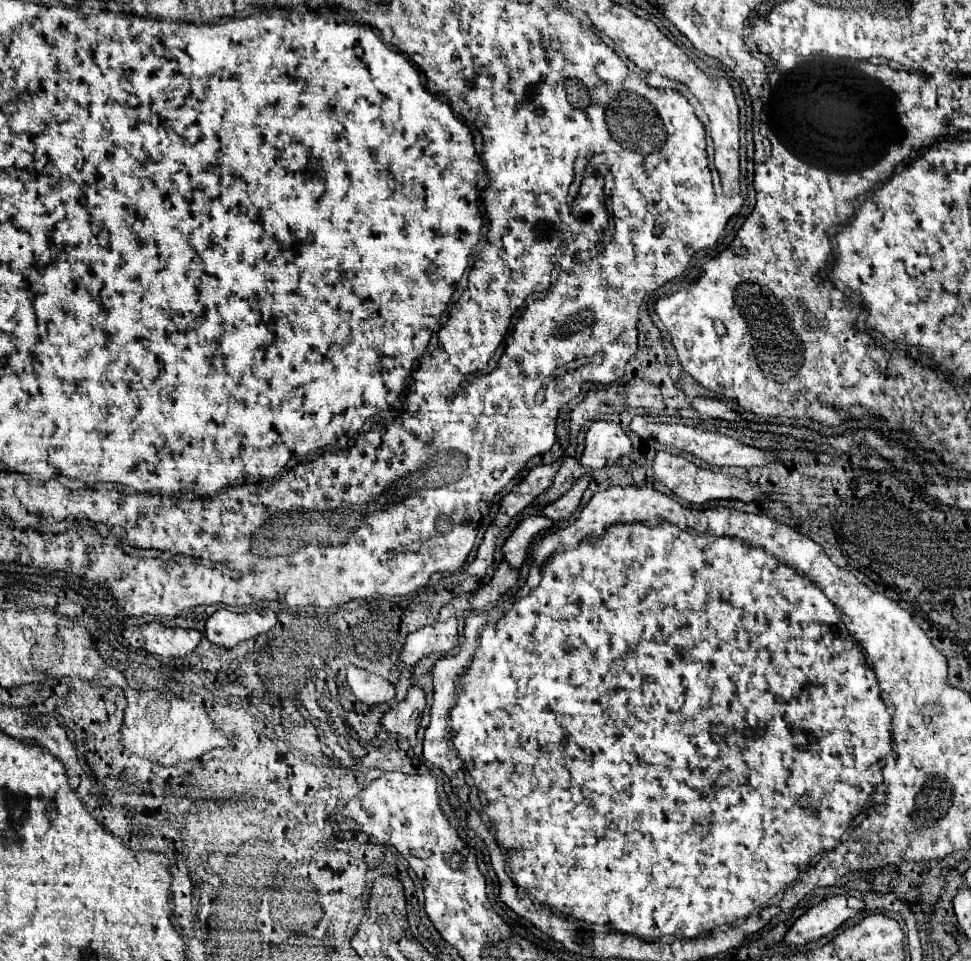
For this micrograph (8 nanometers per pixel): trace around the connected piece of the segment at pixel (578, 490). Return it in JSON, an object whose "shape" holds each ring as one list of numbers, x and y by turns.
{"shape":[[583,475,581,479,577,479,577,483,575,483,565,495,561,495,557,501,549,503,549,505,541,511,541,515,549,517,549,519,553,519,553,521,565,521,565,519,569,519,569,517,575,513,575,509,579,507,581,495,583,495,583,491,587,489,589,481,591,481,589,475]]}

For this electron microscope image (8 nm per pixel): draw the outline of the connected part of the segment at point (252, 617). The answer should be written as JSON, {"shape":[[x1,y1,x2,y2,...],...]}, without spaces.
{"shape":[[217,609,207,619,205,635,211,643,231,649,239,641,253,639,261,633,267,633,275,623,277,617,271,609,257,609,249,613,233,613,227,609]]}

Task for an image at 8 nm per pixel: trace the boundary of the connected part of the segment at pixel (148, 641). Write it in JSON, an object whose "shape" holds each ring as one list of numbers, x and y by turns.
{"shape":[[159,623,131,627,125,631,125,637,131,647,167,659,179,659,193,653,201,641,199,631,195,629,169,629]]}

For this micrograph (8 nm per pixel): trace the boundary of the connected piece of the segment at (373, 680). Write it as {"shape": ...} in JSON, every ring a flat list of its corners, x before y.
{"shape":[[353,665,347,667,347,683,351,693,365,705,387,703,395,697,395,687,389,681]]}

